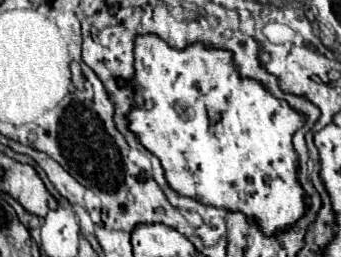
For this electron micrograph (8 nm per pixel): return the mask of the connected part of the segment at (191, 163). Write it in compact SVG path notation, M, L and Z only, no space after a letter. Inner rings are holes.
M137 35L133 69L135 75L131 79L117 79L119 87L133 89L133 107L125 117L127 127L161 161L167 183L179 195L193 197L217 209L243 213L267 237L291 229L305 215L307 203L299 183L299 155L291 141L293 133L303 127L305 113L293 109L287 101L275 99L263 83L241 77L233 65L233 53L227 49L207 47L203 43L175 49L159 35ZM149 101L153 105L151 109L147 107Z

